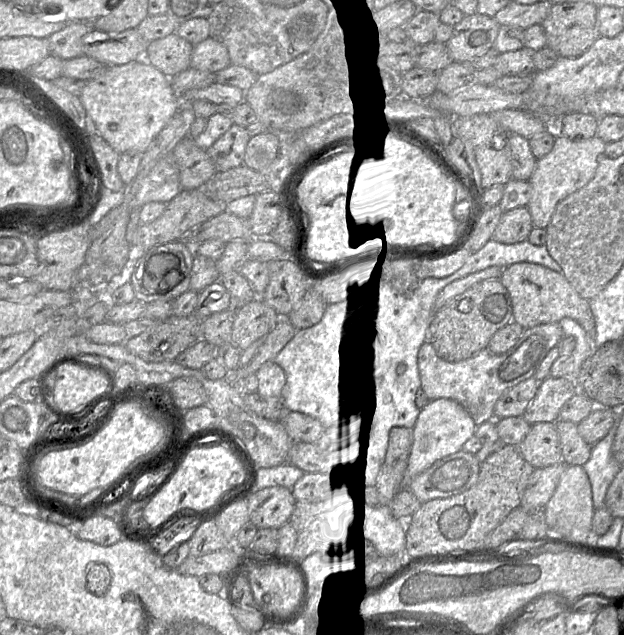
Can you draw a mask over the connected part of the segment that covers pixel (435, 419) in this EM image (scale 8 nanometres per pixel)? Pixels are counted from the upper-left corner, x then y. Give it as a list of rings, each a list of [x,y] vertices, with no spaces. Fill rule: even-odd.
[[[441,398],[429,401],[420,409],[413,426],[413,442],[405,469],[402,488],[408,488],[411,481],[435,462],[462,450],[463,445],[476,431],[476,424],[470,414],[458,402]]]

